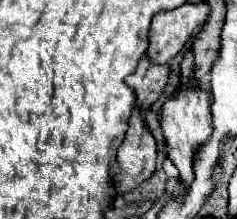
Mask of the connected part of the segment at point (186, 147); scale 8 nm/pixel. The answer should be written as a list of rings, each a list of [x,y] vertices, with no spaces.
[[[194,79],[188,83],[188,91],[178,91],[178,95],[170,101],[160,111],[160,123],[162,131],[166,137],[166,147],[168,147],[168,157],[180,171],[180,181],[188,189],[190,183],[194,181],[194,159],[196,151],[200,145],[204,145],[210,135],[212,135],[212,113],[210,113],[210,95],[204,89],[198,89]]]

